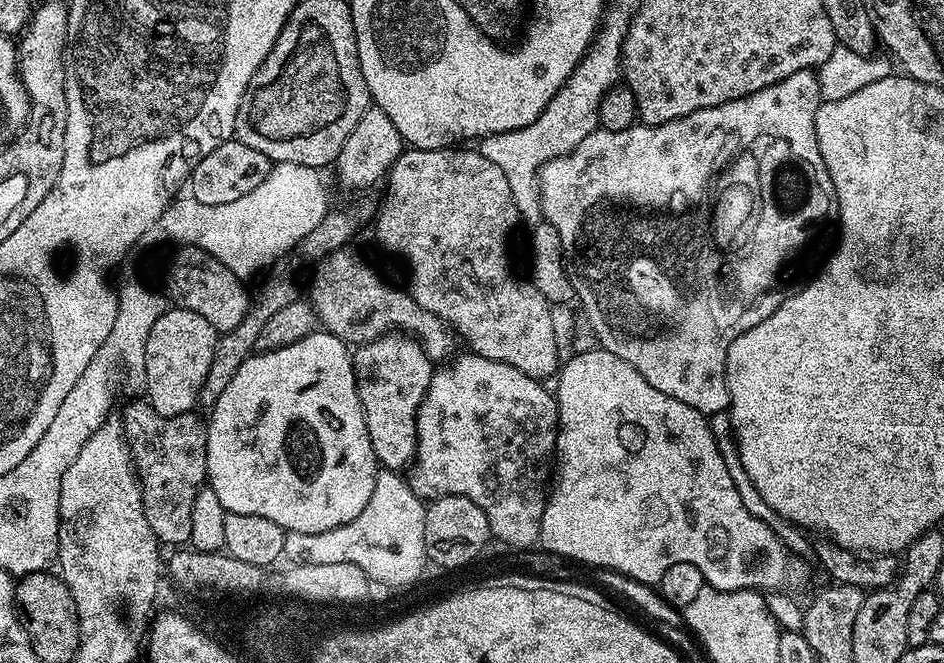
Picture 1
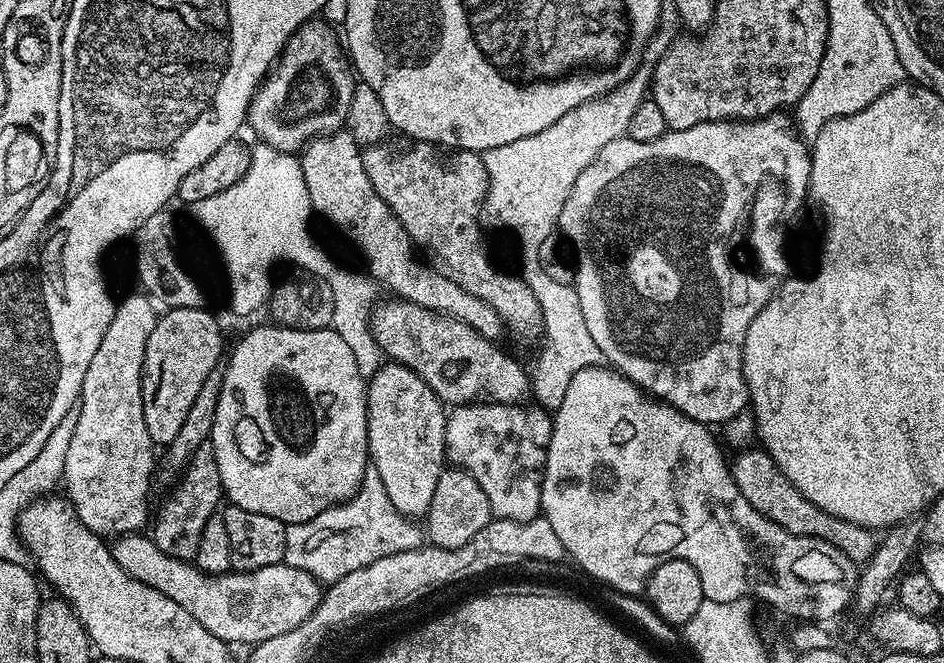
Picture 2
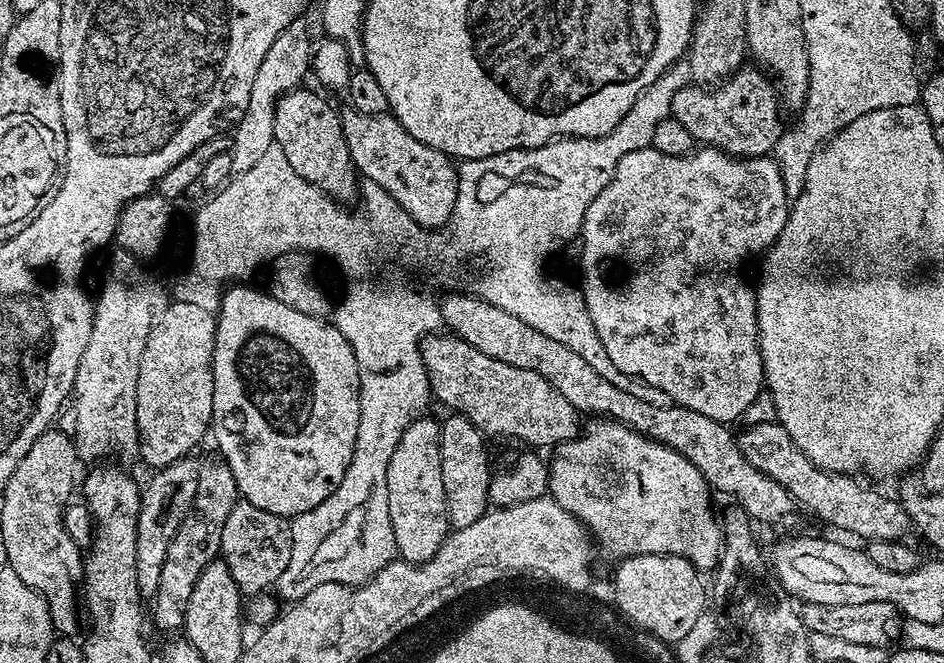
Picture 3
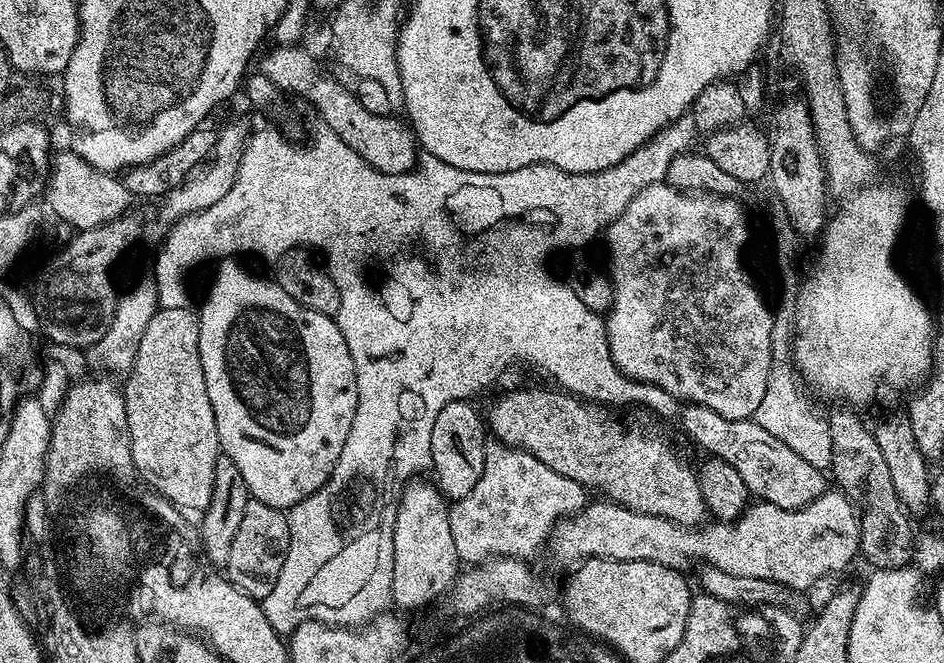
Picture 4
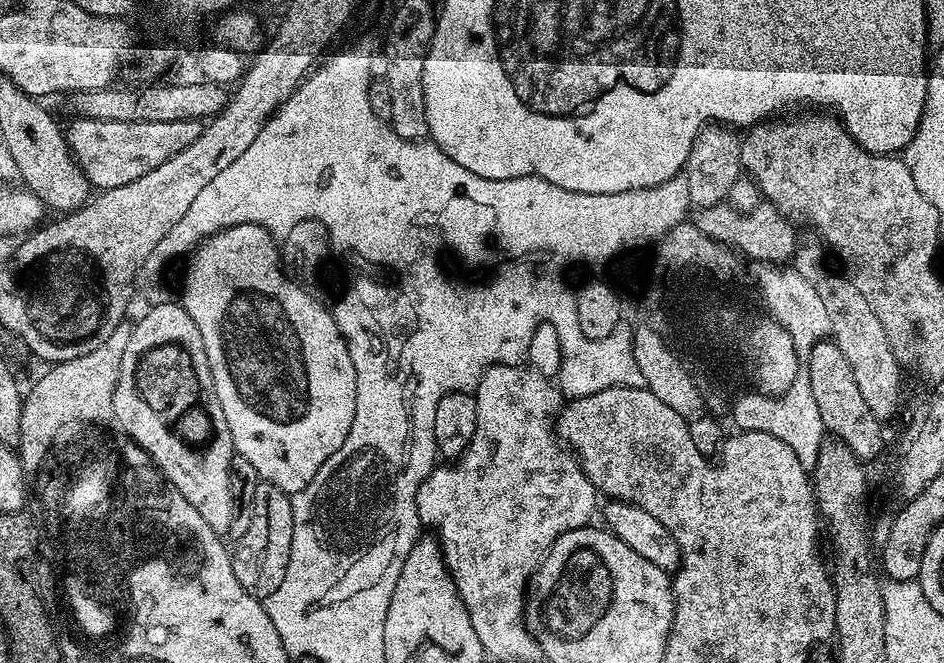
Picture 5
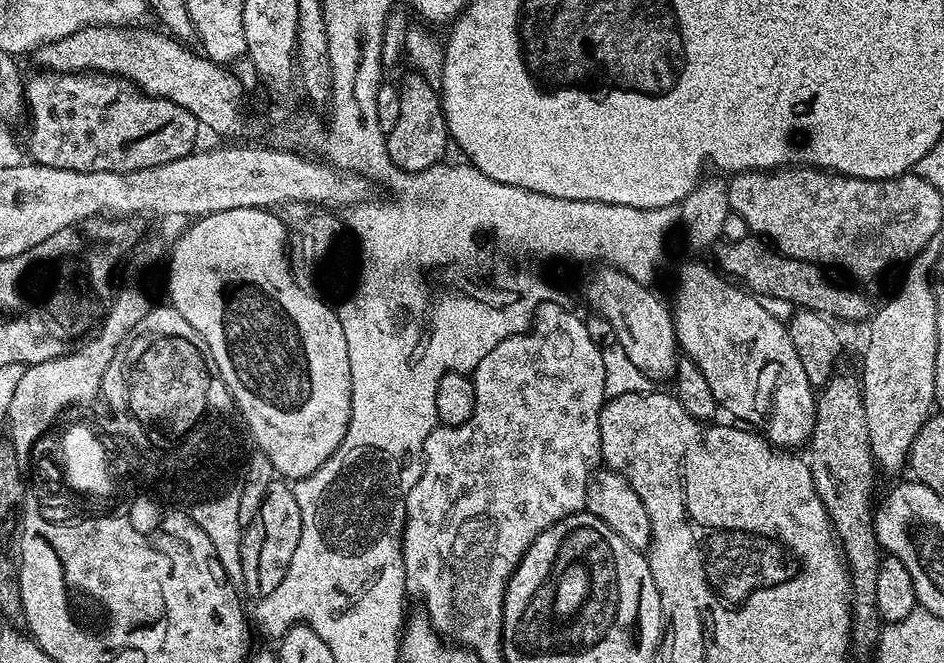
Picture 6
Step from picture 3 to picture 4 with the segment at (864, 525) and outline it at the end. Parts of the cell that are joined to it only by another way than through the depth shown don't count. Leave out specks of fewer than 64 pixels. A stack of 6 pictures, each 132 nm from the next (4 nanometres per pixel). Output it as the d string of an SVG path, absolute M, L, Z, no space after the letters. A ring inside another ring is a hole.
M685 403L679 409L679 420L689 438L705 448L705 453L722 458L722 462L730 462L730 466L738 470L742 482L746 482L749 493L761 501L778 507L802 509L830 488L821 469L799 457L784 441L764 430L753 419L722 418L722 414L714 414L714 410L706 406Z

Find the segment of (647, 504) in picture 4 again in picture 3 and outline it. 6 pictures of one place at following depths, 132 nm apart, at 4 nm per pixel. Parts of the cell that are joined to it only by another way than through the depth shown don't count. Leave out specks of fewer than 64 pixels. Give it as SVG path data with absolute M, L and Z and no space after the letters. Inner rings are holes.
M433 334L424 337L420 342L420 353L422 354L422 362L426 366L426 374L428 375L428 384L432 388L433 397L448 407L457 416L464 416L470 421L479 432L483 432L485 437L492 436L509 436L512 440L521 440L524 444L529 444L529 449L540 450L536 448L548 448L559 446L568 440L574 440L582 431L581 413L577 412L574 406L570 406L570 402L566 402L566 398L562 398L562 394L558 394L558 390L554 390L554 386L550 386L550 382L546 382L546 378L542 378L542 374L534 374L534 370L522 370L518 366L510 366L510 362L498 362L494 358L490 358L490 354L482 354L482 350L478 350L474 346L470 346L470 342L461 340L455 334Z

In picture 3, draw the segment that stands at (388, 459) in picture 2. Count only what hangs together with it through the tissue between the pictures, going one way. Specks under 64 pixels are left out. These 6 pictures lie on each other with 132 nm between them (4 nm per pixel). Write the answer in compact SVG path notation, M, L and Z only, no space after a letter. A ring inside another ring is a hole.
M428 419L415 420L402 434L386 470L390 526L394 526L394 542L399 559L407 564L425 564L434 558L450 531L446 490L442 490L440 424Z

